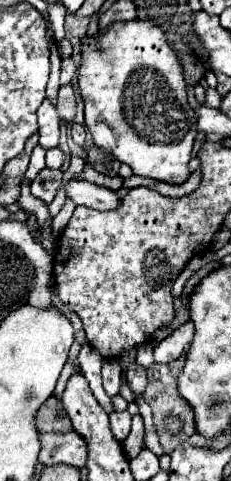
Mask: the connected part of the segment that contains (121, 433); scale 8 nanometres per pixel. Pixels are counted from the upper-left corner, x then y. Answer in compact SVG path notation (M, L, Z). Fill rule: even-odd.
M114 411L114 413L110 415L110 427L112 427L112 433L114 433L114 437L116 437L118 441L124 441L124 439L128 437L130 425L132 425L132 415L130 415L128 411L124 411L124 413Z

